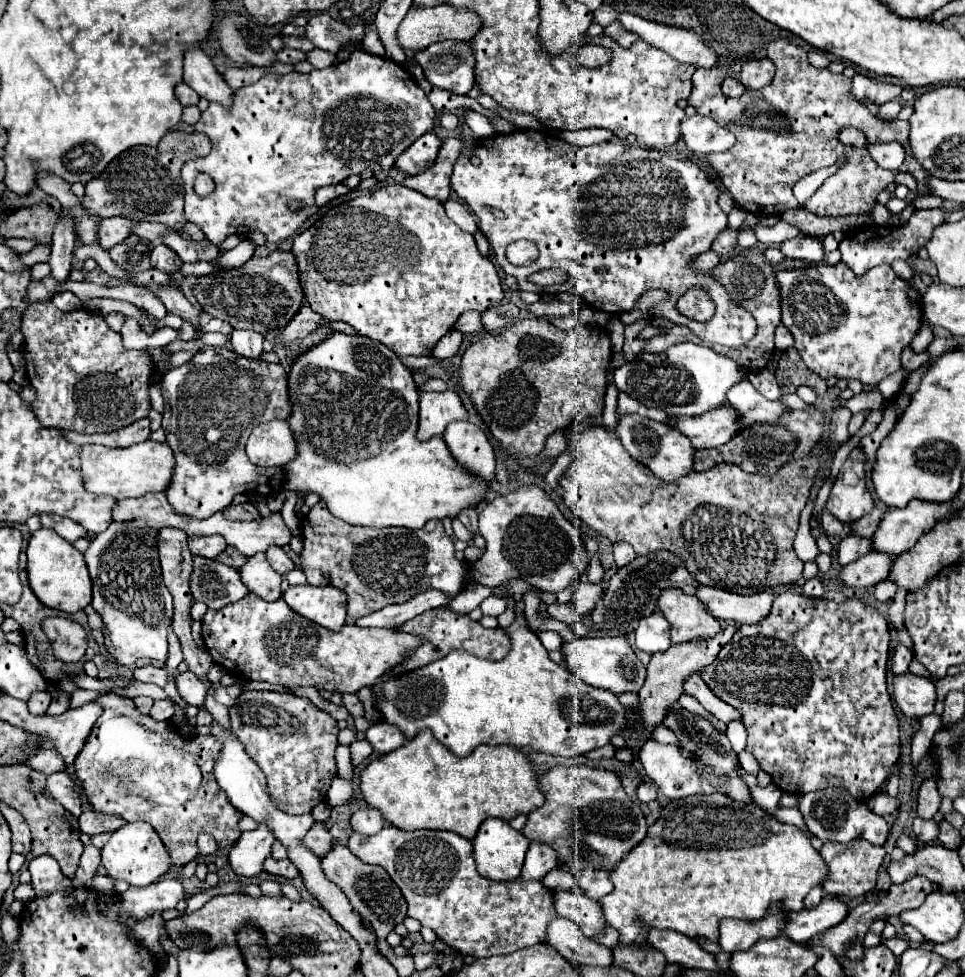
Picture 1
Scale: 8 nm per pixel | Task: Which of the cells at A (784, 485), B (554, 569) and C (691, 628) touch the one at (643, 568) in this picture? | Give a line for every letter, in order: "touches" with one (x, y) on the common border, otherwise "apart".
A: touches (675, 555)
B: apart
C: touches (672, 588)

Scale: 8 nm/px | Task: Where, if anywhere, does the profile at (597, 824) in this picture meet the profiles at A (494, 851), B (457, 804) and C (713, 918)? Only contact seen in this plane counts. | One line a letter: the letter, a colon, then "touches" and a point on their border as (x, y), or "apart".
A: touches (525, 836)
B: touches (541, 793)
C: touches (620, 861)

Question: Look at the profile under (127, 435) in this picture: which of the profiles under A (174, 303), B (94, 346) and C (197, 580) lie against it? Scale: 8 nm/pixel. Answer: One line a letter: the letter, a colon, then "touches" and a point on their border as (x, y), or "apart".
A: apart
B: touches (106, 431)
C: apart

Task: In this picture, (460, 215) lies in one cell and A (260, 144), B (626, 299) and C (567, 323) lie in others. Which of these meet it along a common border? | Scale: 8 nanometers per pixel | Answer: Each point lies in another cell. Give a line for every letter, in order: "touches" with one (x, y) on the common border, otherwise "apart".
A: apart
B: touches (470, 211)
C: apart

